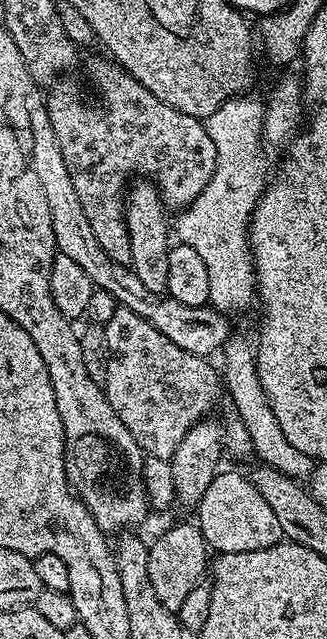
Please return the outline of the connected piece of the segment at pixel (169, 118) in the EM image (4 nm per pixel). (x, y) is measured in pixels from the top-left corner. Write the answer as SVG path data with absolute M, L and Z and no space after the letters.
M103 57L92 58L88 62L88 78L96 93L93 102L74 83L64 80L57 81L47 91L46 97L50 124L54 128L54 136L58 136L58 148L62 148L62 160L66 160L66 169L70 171L74 192L78 192L78 200L86 212L86 221L106 256L110 256L110 260L118 260L118 264L131 266L130 236L124 219L124 200L130 180L139 176L151 182L159 190L165 207L179 212L204 191L206 184L210 184L210 176L214 176L216 149L214 140L210 140L208 127L201 119L186 116L186 112L178 112L178 108L158 100L150 88L142 88L142 84L138 84L138 80L134 80L134 76L126 73L111 57Z

